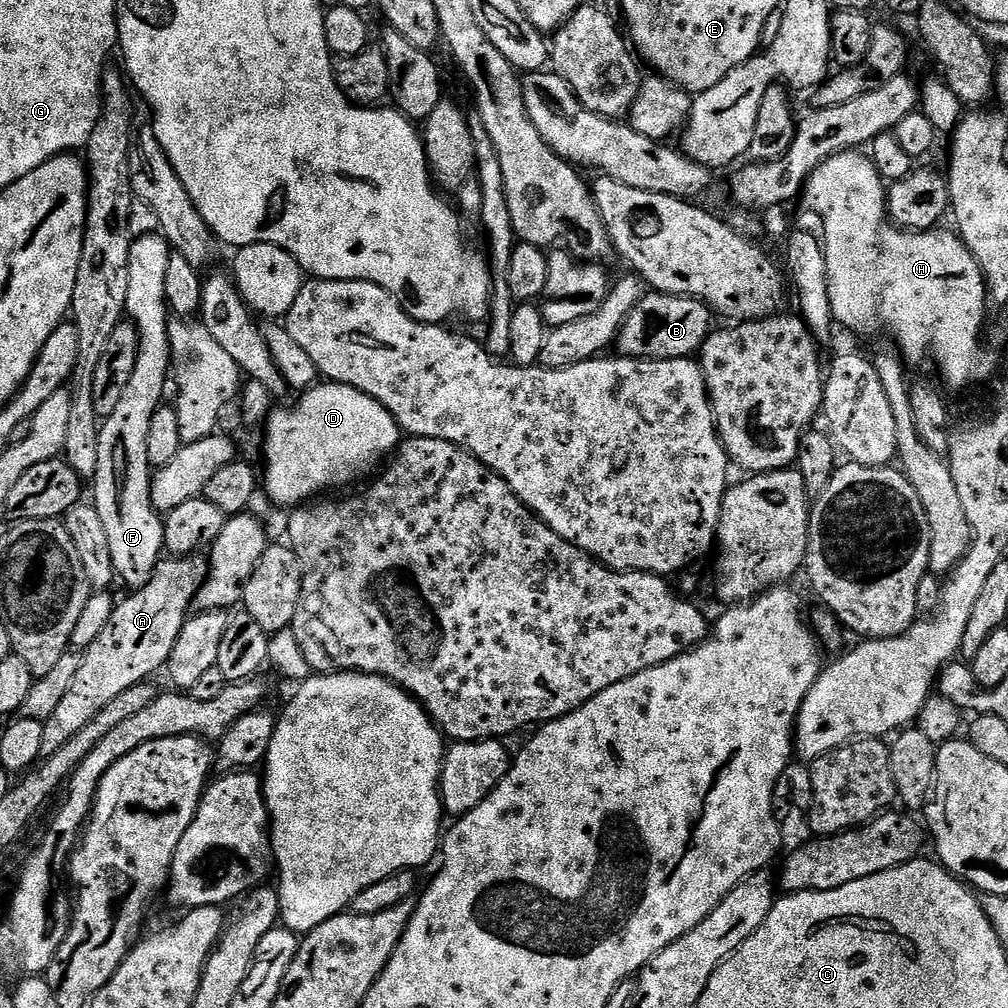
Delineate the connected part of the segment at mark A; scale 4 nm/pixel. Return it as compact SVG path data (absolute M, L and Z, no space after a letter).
M193 554L181 558L164 558L156 565L156 572L147 587L133 591L112 609L113 621L104 633L83 653L84 662L74 678L74 686L58 702L54 714L43 721L44 752L59 751L80 730L87 726L103 708L110 706L118 694L130 686L153 679L156 671L163 669L172 657L176 643L190 619L200 591L208 581L209 561L203 555Z

